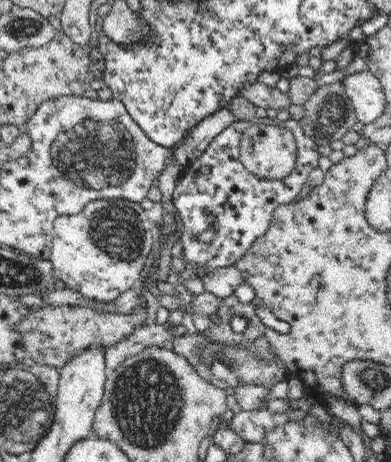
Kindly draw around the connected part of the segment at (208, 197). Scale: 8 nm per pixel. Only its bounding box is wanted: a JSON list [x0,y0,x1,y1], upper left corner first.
[173,118,321,269]

